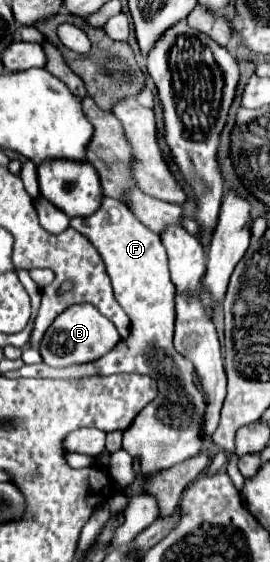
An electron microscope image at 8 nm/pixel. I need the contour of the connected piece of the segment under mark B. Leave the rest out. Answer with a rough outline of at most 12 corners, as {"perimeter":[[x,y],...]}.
{"perimeter":[[93,305],[63,311],[41,339],[51,367],[101,359],[121,341]]}

